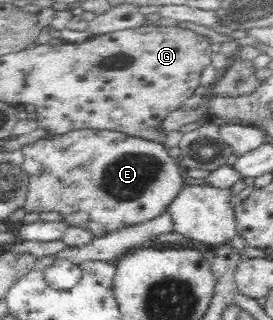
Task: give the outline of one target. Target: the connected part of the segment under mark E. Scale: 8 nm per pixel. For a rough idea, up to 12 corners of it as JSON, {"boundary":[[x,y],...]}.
{"boundary":[[85,128],[22,147],[24,210],[102,236],[182,190],[175,153]]}

